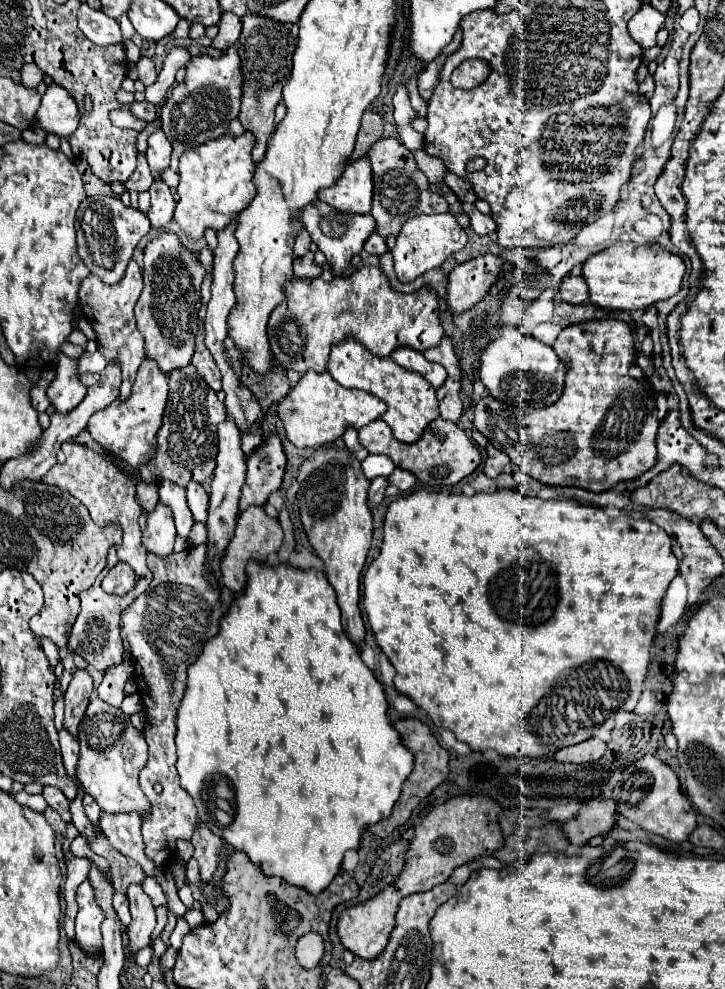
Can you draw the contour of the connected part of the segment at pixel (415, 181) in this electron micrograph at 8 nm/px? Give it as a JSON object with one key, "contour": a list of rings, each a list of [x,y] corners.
{"contour":[[[380,138],[366,152],[372,164],[372,182],[374,182],[374,200],[372,200],[372,216],[376,220],[376,232],[384,238],[398,236],[402,224],[408,218],[420,214],[440,214],[448,212],[448,202],[434,194],[428,186],[426,176],[418,170],[412,152],[396,138]]]}

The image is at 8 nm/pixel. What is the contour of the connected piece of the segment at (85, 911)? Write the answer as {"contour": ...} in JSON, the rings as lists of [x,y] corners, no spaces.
{"contour":[[[84,880],[78,888],[78,916],[76,916],[76,942],[86,954],[102,954],[100,914],[94,902],[92,886]]]}

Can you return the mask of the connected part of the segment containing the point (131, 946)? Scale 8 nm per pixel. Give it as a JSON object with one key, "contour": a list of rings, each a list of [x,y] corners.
{"contour":[[[130,884],[126,896],[130,900],[130,912],[132,912],[132,922],[126,926],[128,950],[136,954],[140,948],[152,942],[156,914],[154,914],[154,904],[146,896],[146,892],[142,892],[140,884]]]}

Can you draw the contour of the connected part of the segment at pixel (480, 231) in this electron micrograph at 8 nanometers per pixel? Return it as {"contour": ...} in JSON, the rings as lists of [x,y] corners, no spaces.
{"contour":[[[464,204],[464,212],[470,216],[470,222],[472,222],[472,230],[478,234],[478,236],[488,236],[496,230],[494,226],[494,220],[482,212],[476,210],[474,204]]]}

